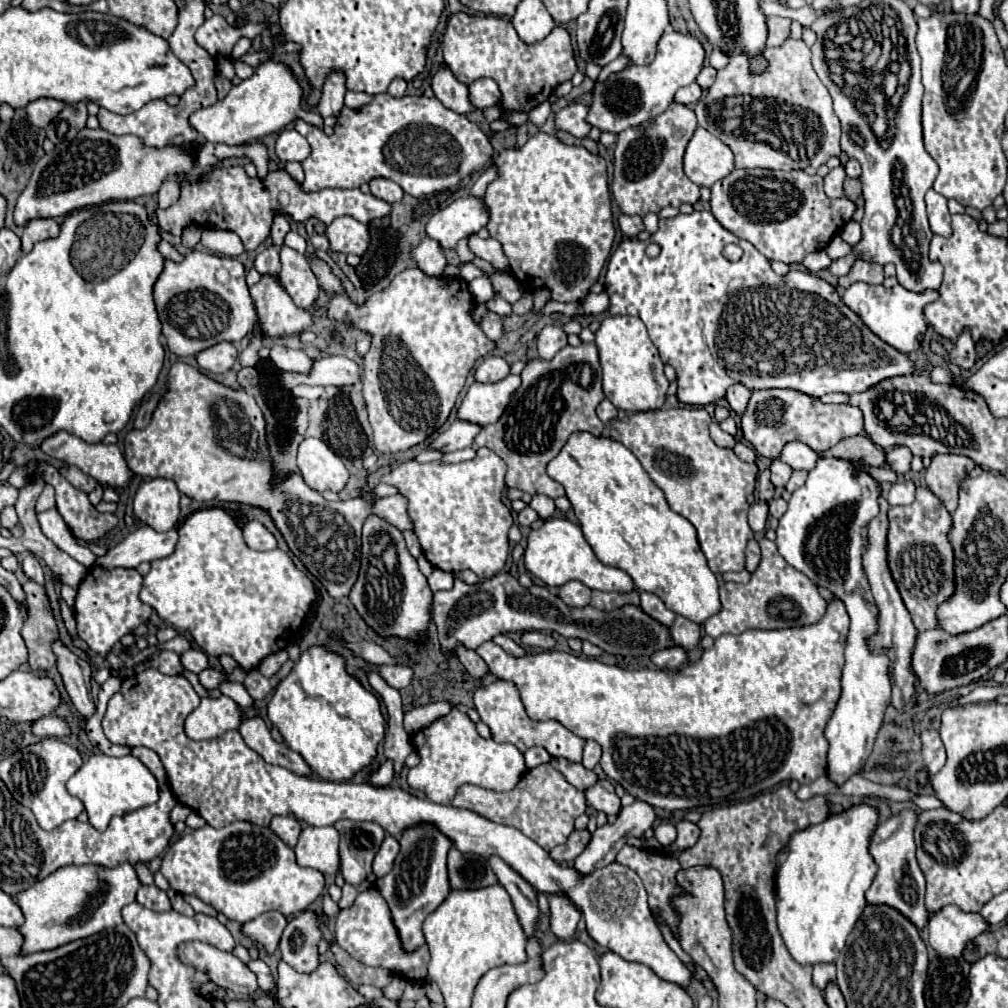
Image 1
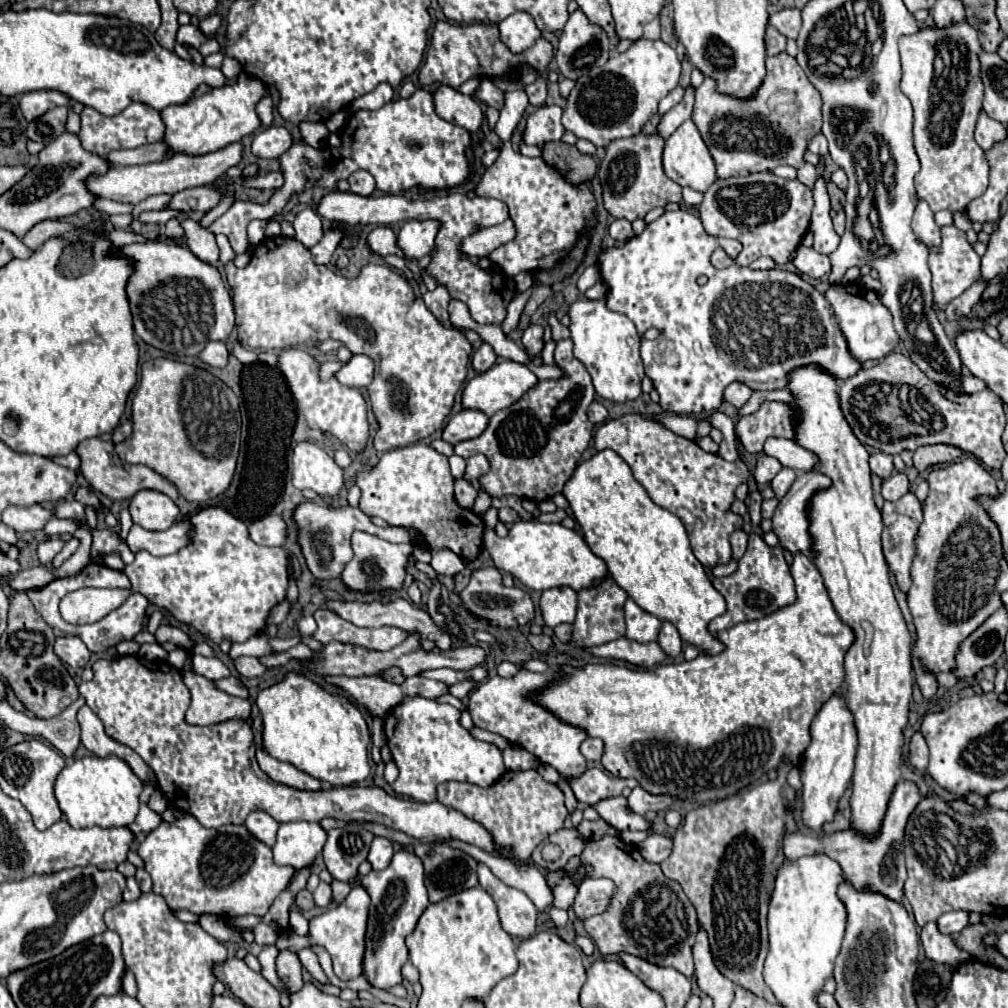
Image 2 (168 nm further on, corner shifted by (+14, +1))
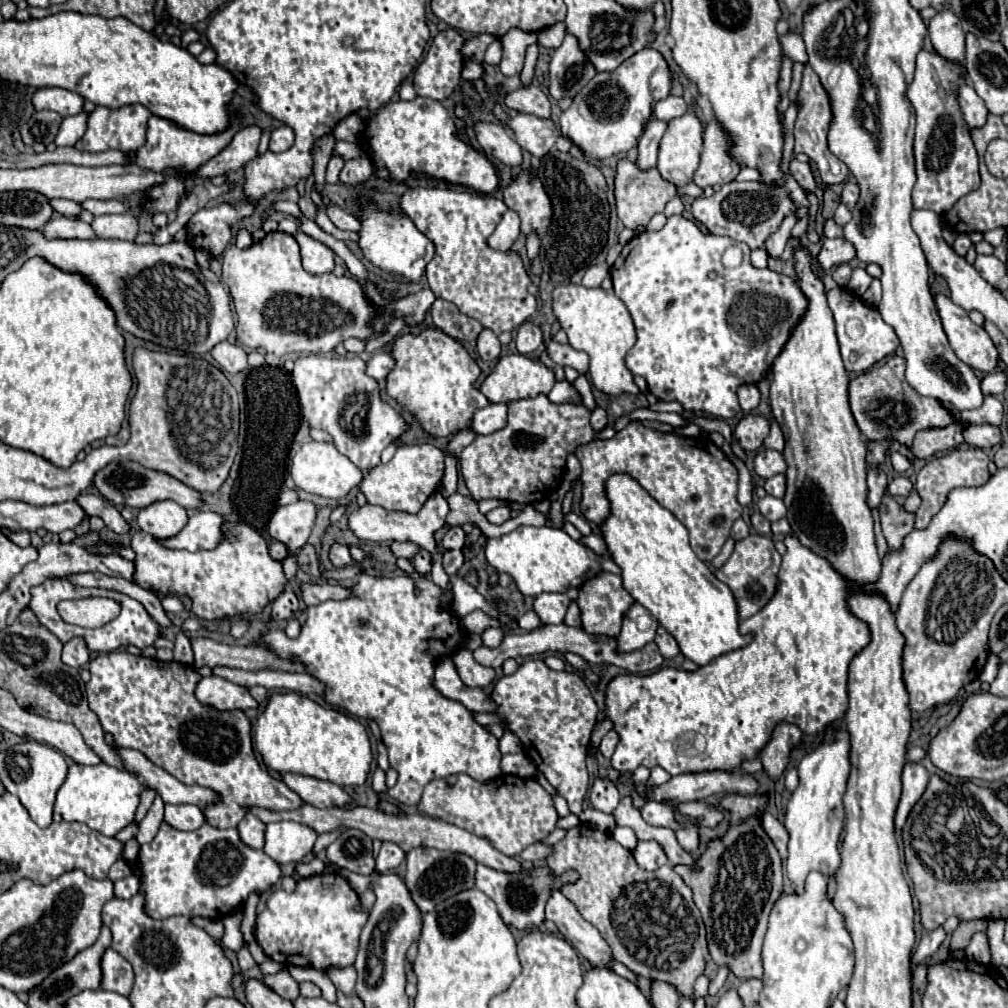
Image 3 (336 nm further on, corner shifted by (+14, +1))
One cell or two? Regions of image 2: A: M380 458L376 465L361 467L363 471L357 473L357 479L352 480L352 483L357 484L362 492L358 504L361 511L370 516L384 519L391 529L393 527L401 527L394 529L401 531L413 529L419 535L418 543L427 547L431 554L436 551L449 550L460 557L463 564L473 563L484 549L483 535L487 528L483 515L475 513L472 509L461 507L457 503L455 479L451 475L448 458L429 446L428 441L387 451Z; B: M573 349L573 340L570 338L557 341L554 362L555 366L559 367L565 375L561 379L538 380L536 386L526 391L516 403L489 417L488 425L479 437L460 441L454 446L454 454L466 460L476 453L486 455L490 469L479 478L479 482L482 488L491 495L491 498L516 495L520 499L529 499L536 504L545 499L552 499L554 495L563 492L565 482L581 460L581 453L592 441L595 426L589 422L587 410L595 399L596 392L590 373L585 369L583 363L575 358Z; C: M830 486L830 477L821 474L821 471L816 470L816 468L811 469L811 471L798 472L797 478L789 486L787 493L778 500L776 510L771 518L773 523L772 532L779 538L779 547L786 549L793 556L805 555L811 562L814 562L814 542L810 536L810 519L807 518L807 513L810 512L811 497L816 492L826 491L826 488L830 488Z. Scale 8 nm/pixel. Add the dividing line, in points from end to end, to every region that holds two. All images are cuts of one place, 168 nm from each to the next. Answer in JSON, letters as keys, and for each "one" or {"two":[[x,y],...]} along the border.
{"A":"one","B":"one","C":"one"}

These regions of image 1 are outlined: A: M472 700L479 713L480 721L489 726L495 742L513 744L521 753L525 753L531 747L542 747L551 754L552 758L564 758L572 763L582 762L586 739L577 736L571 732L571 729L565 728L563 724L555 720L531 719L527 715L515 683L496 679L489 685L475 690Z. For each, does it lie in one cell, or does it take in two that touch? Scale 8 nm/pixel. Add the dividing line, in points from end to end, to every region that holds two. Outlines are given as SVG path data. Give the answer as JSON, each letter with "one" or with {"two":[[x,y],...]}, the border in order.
{"A":"one"}

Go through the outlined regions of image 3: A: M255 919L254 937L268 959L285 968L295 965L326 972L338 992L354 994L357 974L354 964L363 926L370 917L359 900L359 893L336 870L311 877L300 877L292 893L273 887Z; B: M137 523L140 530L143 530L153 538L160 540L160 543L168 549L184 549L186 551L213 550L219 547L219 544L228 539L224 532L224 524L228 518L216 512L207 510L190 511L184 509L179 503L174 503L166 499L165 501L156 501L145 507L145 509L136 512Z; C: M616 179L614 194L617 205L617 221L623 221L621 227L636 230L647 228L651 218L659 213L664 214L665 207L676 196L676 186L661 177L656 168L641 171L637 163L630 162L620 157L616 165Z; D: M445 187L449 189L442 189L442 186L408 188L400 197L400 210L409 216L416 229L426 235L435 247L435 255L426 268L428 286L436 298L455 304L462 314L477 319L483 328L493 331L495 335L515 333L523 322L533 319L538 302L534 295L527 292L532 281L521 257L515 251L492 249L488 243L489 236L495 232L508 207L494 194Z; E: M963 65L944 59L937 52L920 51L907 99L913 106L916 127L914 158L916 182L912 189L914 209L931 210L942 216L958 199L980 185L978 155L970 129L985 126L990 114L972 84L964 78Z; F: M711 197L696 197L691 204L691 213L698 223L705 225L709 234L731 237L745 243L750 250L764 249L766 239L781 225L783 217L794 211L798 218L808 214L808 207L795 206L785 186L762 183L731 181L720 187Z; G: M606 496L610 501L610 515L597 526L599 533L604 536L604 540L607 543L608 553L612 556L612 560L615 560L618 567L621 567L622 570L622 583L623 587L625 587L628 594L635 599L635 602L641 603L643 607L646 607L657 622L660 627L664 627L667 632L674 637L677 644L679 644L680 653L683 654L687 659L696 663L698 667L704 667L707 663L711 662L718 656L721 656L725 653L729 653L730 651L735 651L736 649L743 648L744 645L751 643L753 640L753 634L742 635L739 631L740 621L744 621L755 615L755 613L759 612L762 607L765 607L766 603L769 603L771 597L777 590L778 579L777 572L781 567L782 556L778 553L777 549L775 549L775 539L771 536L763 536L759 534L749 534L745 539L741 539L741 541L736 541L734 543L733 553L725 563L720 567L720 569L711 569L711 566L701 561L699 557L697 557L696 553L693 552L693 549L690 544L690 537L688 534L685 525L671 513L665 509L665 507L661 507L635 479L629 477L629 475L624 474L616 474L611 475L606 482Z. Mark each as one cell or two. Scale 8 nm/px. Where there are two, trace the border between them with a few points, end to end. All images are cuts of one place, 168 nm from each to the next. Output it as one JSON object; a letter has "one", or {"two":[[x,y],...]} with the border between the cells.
{"A":{"two":[[353,966],[349,965],[343,968],[331,966],[325,971]]},"B":{"two":[[190,515],[185,526],[174,536],[160,540]]},"C":"one","D":"one","E":{"two":[[966,82],[957,88],[956,99],[962,117],[970,128]]},"F":"one","G":{"two":[[714,571],[713,573],[731,591],[736,601],[737,616],[740,620]]}}

